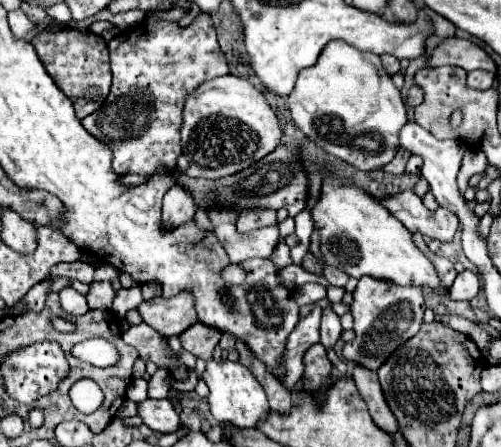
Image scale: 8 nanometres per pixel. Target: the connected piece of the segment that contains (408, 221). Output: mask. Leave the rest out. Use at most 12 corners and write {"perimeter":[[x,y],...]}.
{"perimeter":[[412,191],[382,199],[410,233],[450,243],[458,217],[430,211]]}

